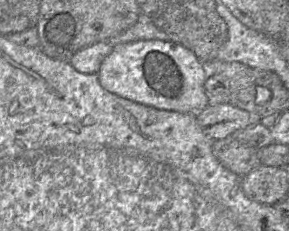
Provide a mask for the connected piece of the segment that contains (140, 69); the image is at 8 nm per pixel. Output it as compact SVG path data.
M172 41L118 44L103 60L97 76L106 91L155 109L197 114L209 106L204 88L209 77L207 65L191 50Z

